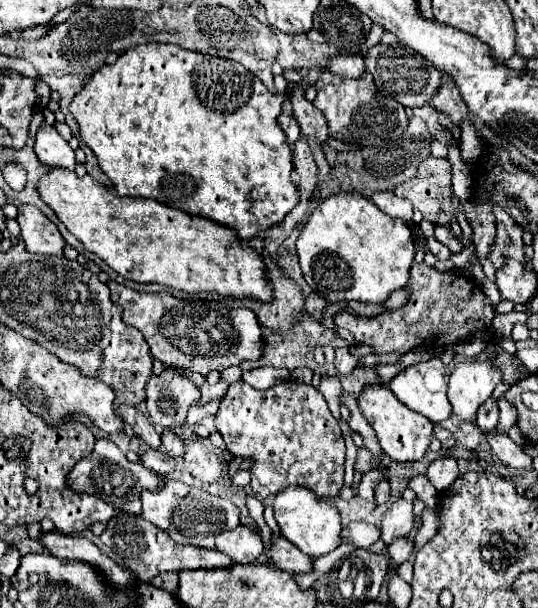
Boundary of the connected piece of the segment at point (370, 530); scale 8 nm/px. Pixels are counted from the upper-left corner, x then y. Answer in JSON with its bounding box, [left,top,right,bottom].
[340,521,380,549]

